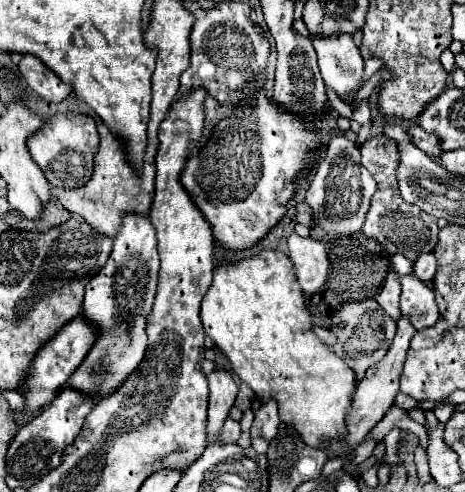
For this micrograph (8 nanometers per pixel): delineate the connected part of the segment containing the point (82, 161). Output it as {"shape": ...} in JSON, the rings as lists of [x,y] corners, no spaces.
{"shape":[[[58,112],[50,116],[38,132],[28,136],[28,150],[34,162],[42,168],[46,180],[52,186],[60,188],[82,188],[92,176],[92,160],[98,152],[100,136],[96,130],[96,122],[92,116],[74,114],[74,112]]]}

